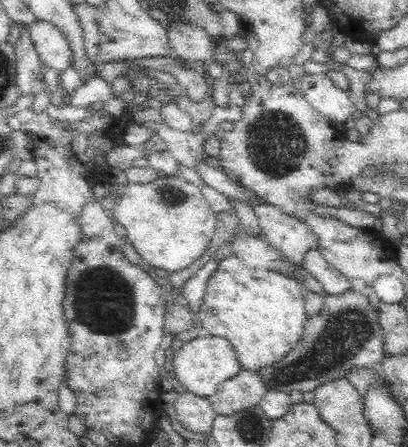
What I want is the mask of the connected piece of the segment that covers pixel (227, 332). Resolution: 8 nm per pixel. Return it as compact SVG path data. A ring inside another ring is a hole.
M231 253L218 263L216 271L207 279L196 320L201 323L205 334L228 339L243 369L256 372L257 369L282 359L299 343L308 317L304 309L305 291L299 280L276 270L254 268L236 256L236 253Z

